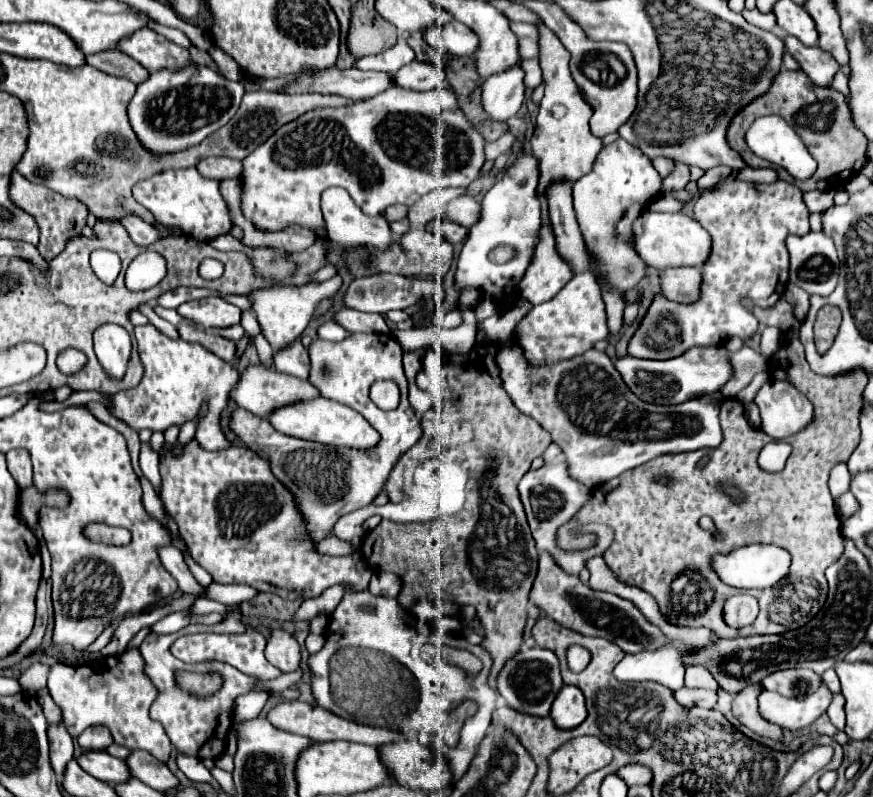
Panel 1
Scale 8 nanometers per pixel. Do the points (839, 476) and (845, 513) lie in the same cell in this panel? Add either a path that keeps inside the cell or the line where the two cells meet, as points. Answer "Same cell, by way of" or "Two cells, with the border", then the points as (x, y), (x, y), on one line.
Two cells, with the border (837, 504), (842, 495), (845, 495), (846, 493), (850, 492)

